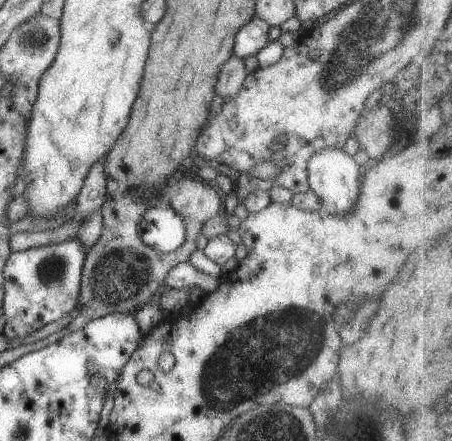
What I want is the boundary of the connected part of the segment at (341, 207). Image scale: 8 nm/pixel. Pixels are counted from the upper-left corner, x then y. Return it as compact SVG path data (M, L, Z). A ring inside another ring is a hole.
M323 148L309 157L306 170L308 186L318 195L322 207L331 215L344 216L355 203L361 182L362 168L355 163L353 156L342 148Z

